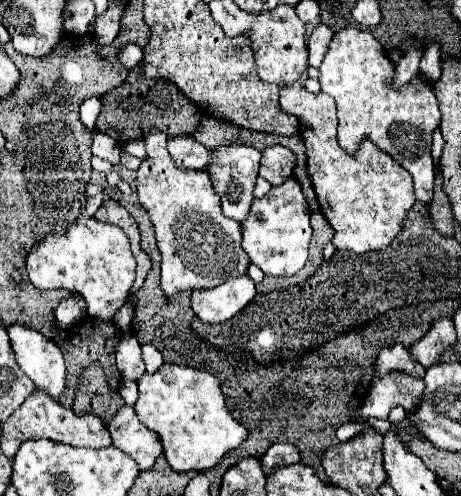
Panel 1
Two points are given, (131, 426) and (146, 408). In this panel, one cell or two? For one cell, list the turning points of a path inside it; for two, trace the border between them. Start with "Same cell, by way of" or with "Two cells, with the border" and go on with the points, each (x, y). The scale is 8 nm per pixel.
Two cells, with the border (134, 407), (139, 420), (147, 428), (156, 432), (156, 435), (159, 437), (162, 455)

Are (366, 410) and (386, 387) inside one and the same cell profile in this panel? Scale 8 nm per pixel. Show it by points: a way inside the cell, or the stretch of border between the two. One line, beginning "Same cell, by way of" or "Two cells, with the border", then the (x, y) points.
Same cell, by way of (371, 411)

